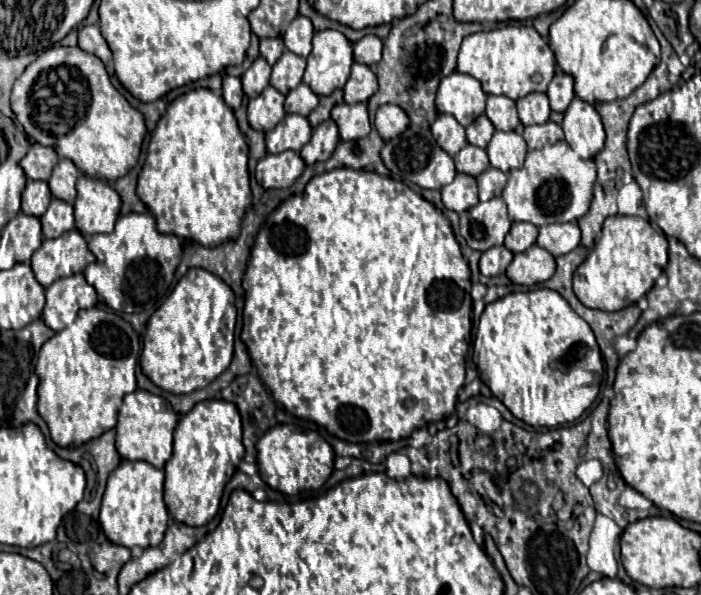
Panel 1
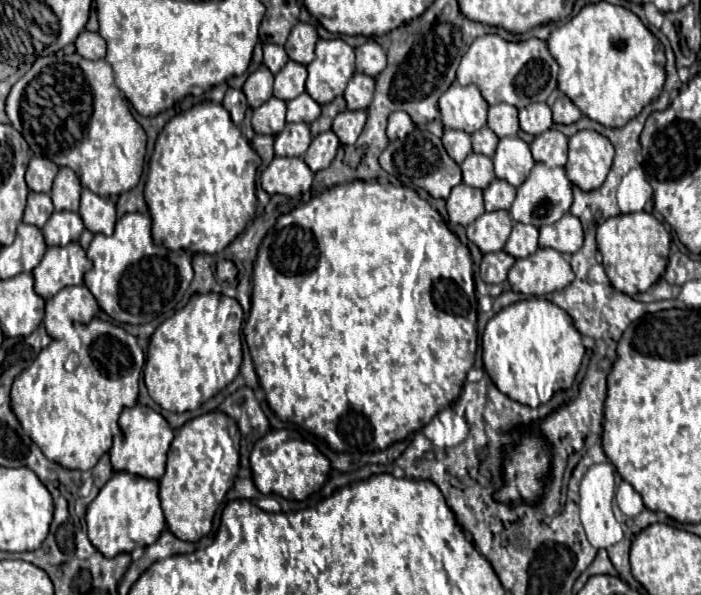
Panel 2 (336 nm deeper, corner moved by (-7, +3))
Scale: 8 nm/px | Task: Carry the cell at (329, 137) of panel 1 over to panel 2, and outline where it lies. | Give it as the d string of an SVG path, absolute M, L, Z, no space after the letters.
M321 132L319 136L315 136L309 150L303 156L303 160L311 168L311 172L319 172L319 170L329 168L339 144L341 142L333 132Z

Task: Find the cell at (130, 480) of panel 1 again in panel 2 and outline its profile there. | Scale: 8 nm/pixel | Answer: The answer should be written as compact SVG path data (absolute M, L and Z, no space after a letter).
M115 472L99 490L97 498L87 506L87 536L91 544L105 556L115 558L123 552L133 552L137 546L153 544L165 530L165 518L159 504L159 484L149 478Z

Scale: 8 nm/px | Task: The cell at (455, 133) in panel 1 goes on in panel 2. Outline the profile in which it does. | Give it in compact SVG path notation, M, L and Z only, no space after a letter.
M447 128L443 134L443 146L445 146L447 154L457 164L461 164L467 158L467 154L471 154L471 136L467 132Z

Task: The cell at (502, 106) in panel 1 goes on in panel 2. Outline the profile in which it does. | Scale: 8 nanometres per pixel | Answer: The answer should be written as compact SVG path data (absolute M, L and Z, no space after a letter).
M495 104L489 106L489 128L499 136L515 136L519 132L519 120L517 120L517 108L509 104Z

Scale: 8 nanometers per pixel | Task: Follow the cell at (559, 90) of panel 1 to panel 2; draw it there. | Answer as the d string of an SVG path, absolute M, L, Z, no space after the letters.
M559 94L551 112L553 112L553 122L555 124L573 124L583 116L581 110L565 94Z

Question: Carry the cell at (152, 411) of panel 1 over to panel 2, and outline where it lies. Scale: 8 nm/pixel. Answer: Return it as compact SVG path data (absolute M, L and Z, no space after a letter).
M135 404L121 412L119 428L121 428L121 436L113 438L113 446L109 450L113 470L127 472L127 474L141 476L141 478L159 480L165 472L165 458L167 458L167 450L173 440L173 430L169 428L167 420L155 410Z

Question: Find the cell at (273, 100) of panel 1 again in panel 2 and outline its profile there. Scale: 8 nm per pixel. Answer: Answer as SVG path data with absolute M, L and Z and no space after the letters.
M279 98L267 100L267 104L253 110L253 130L257 134L275 136L285 128L285 102Z

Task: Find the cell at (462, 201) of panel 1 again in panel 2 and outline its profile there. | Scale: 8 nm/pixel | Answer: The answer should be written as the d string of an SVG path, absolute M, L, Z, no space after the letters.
M465 184L455 186L451 190L451 196L447 198L447 212L453 224L461 224L461 226L471 224L485 212L483 192L479 188L471 188Z

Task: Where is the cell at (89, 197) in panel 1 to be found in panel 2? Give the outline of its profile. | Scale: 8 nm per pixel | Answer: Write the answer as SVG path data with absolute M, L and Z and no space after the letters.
M83 188L79 216L89 232L111 236L115 226L115 204L109 198L101 198L95 192Z

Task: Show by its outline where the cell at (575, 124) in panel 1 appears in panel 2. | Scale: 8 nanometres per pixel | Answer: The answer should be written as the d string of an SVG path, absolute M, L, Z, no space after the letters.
M583 130L568 140L567 178L583 192L597 190L613 164L615 150L605 136Z

